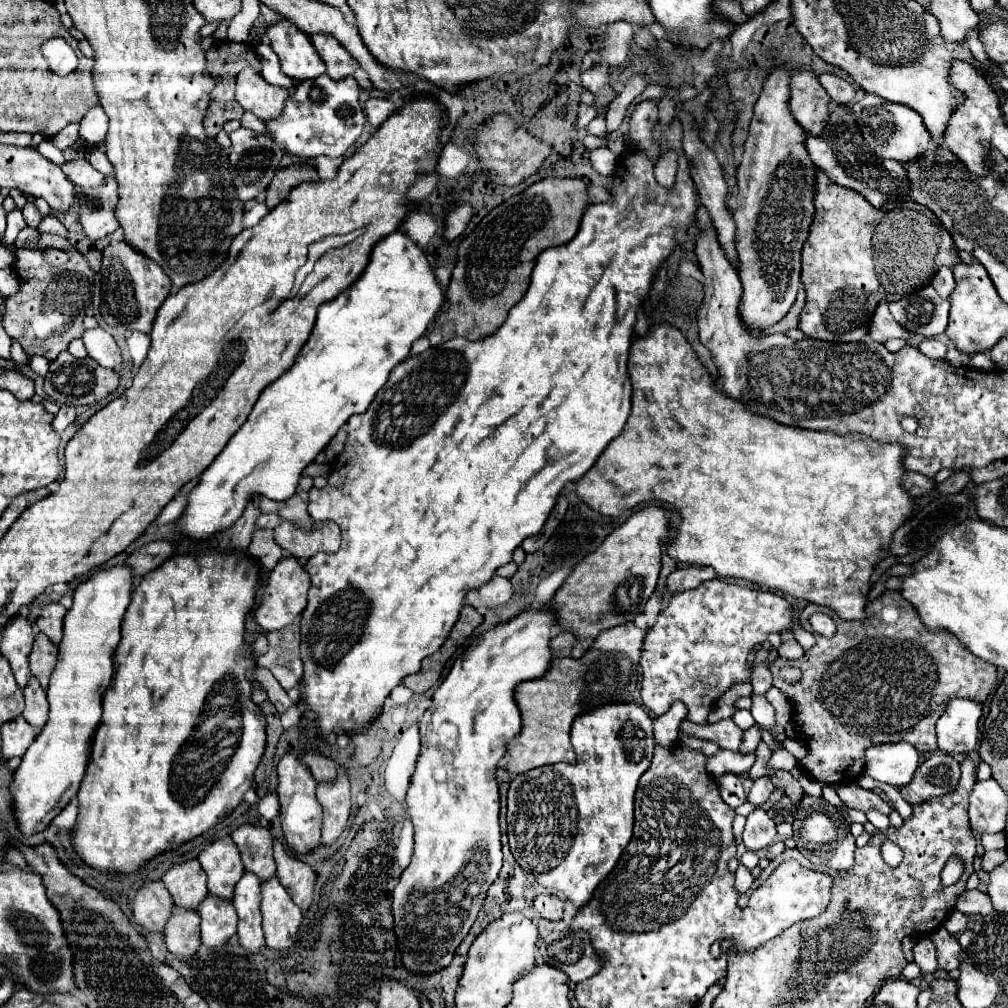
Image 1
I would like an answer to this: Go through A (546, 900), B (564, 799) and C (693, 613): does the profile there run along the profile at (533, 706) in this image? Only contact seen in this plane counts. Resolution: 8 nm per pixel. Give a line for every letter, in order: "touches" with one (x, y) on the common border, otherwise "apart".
A: apart
B: touches (570, 738)
C: touches (641, 651)

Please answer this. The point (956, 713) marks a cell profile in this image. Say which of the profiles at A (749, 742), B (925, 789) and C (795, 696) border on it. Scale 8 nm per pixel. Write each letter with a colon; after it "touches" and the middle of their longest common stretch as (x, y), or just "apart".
A: apart
B: touches (946, 753)
C: touches (944, 710)

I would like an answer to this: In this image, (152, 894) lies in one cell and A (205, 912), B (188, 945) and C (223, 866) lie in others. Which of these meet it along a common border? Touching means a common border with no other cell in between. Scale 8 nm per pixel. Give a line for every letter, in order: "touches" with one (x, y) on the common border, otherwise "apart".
A: apart
B: touches (168, 918)
C: apart

